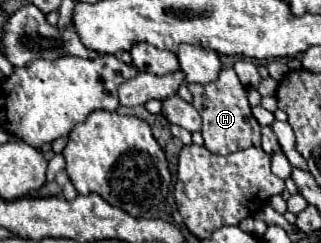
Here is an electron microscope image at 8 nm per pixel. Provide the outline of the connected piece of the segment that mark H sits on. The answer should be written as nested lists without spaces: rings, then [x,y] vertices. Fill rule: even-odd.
[[[232,67],[222,69],[218,79],[208,85],[192,83],[187,87],[193,96],[192,105],[202,117],[202,137],[208,151],[216,155],[230,155],[238,149],[260,145],[260,125],[250,111],[246,87],[240,83]]]

